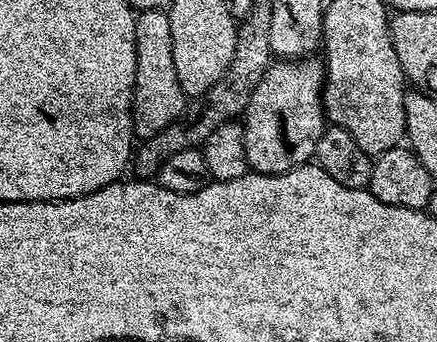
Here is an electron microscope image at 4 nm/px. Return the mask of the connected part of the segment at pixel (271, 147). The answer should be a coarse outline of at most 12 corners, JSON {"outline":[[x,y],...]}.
{"outline":[[279,59],[244,111],[249,171],[313,157],[324,64]]}

